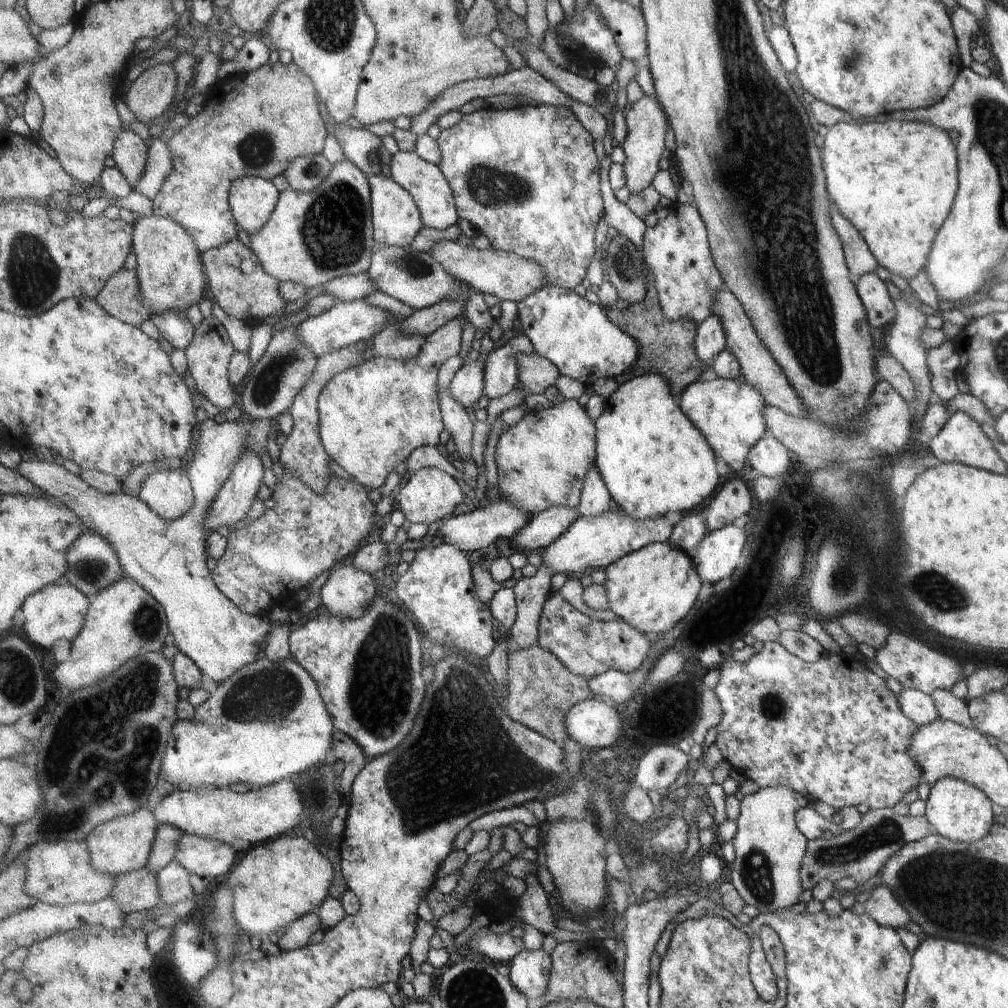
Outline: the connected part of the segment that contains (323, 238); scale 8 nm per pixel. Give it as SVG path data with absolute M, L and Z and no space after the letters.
M348 159L335 163L331 176L313 192L295 189L281 192L271 220L257 234L250 235L251 250L271 276L280 281L301 283L307 288L325 285L339 277L367 273L377 245L370 180L359 166Z

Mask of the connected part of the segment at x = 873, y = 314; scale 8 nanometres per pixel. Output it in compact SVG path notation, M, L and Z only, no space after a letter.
M861 274L853 279L855 292L865 308L870 328L883 330L893 320L895 308L883 282L876 274Z

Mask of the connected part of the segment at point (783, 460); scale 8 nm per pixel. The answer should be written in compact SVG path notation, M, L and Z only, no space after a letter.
M763 435L750 451L748 461L749 469L755 469L759 475L769 478L779 477L781 473L787 470L791 461L791 452L787 450L773 436Z

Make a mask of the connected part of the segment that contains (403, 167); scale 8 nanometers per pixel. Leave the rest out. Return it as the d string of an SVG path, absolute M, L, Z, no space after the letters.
M401 150L395 156L390 156L389 165L393 180L407 189L407 192L415 198L425 226L435 230L447 230L454 224L458 224L460 216L454 189L451 188L450 181L447 180L439 165L426 161L417 151Z

